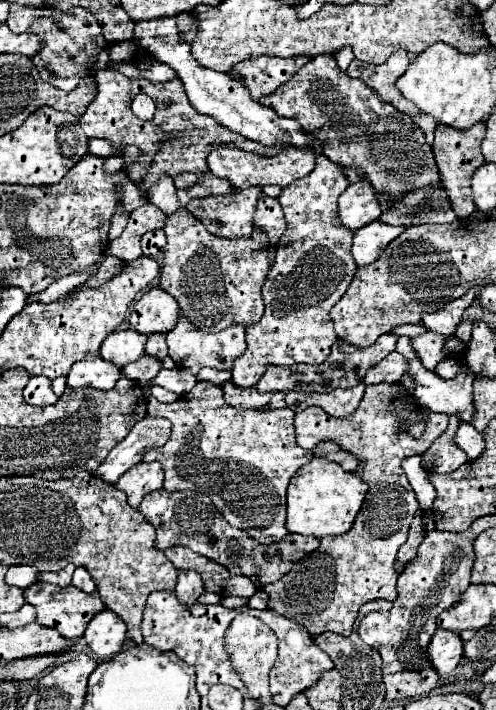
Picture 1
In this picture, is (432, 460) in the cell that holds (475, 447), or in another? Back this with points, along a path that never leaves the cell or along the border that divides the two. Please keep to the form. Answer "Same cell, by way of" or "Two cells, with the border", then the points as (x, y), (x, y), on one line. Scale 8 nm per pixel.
Two cells, with the border (461, 421), (454, 434), (454, 442), (456, 446), (459, 446), (466, 453), (468, 461)

